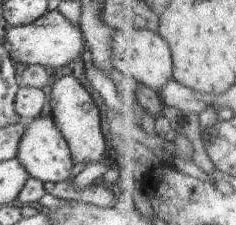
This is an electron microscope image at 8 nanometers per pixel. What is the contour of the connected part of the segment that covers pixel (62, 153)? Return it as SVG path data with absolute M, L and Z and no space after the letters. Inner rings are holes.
M39 116L25 122L26 129L20 138L17 160L31 177L44 182L64 181L71 179L69 174L74 164L69 145L61 131L56 127L51 116Z

